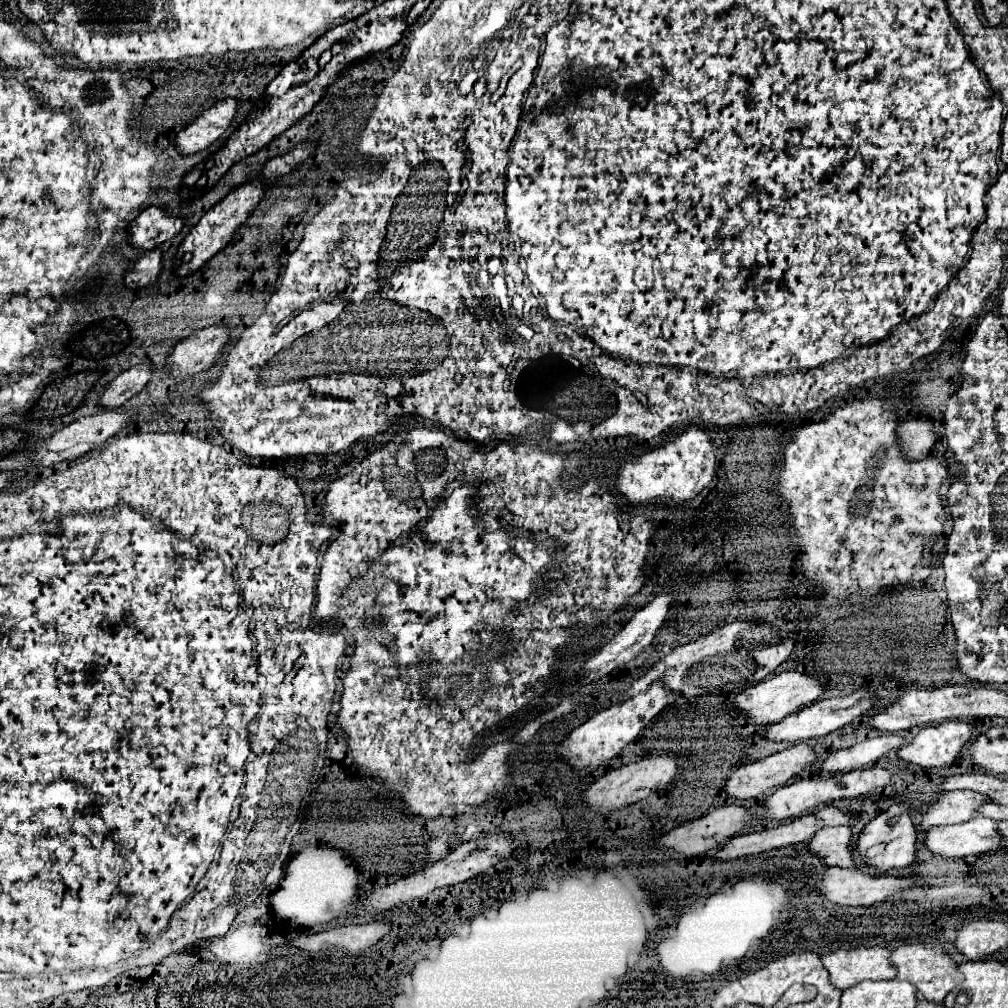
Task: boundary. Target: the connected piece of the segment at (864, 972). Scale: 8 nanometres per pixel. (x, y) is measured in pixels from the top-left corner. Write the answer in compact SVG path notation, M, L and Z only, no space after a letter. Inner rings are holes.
M851 948L833 950L821 956L823 966L829 972L829 980L835 988L845 990L861 980L891 980L895 978L895 966L889 962L887 948Z

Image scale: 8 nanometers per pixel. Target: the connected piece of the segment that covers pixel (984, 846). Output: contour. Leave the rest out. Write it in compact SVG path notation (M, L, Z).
M977 816L965 824L931 828L925 844L929 852L947 858L963 858L969 854L985 854L1003 848L1003 840L997 834L997 820Z

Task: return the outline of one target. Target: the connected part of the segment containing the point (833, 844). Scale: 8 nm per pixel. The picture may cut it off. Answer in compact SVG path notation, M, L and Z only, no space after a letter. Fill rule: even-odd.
M833 826L819 830L811 838L809 848L817 852L829 866L857 868L853 862L853 832L849 826Z

